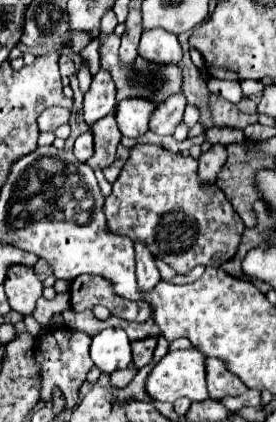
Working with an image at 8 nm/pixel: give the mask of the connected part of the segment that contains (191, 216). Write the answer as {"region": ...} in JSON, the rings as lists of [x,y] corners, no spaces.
{"region":[[[137,144],[131,150],[131,156],[121,170],[117,182],[113,184],[111,196],[105,200],[107,224],[113,234],[129,236],[133,242],[141,240],[153,252],[153,256],[161,254],[161,260],[167,262],[177,274],[187,274],[195,266],[221,266],[231,260],[239,248],[241,234],[245,230],[243,220],[227,202],[223,190],[219,186],[207,186],[197,178],[197,160],[191,156],[173,154],[161,146]]]}

